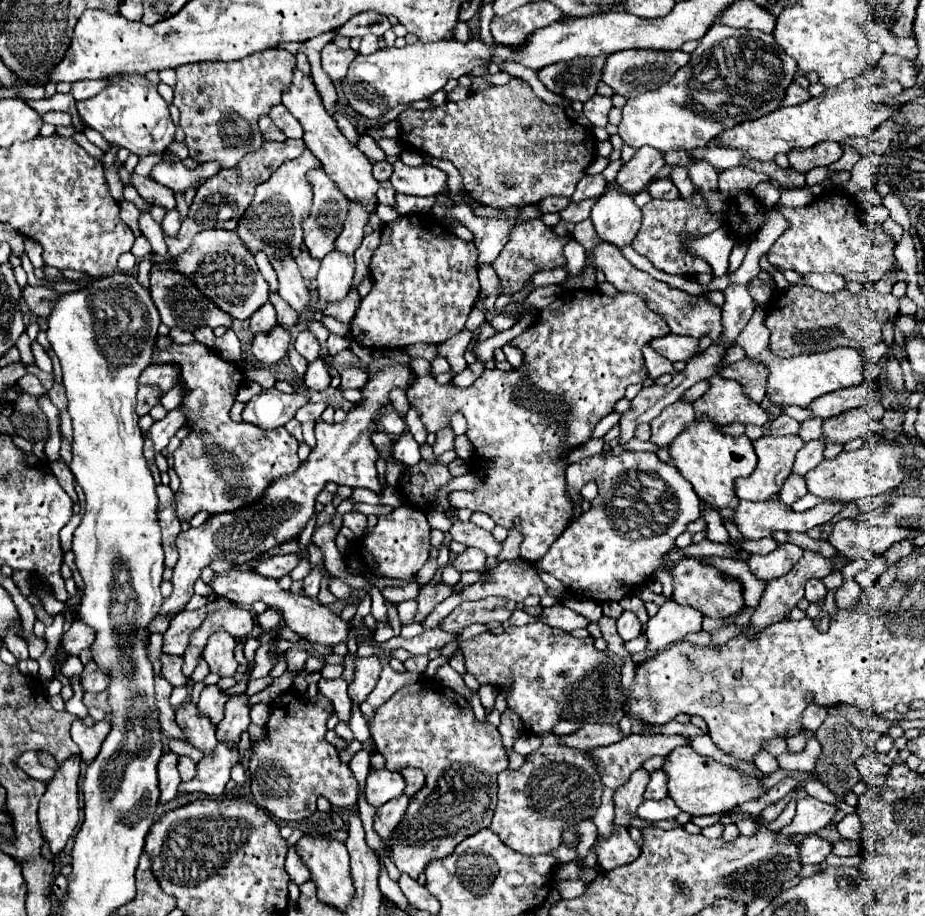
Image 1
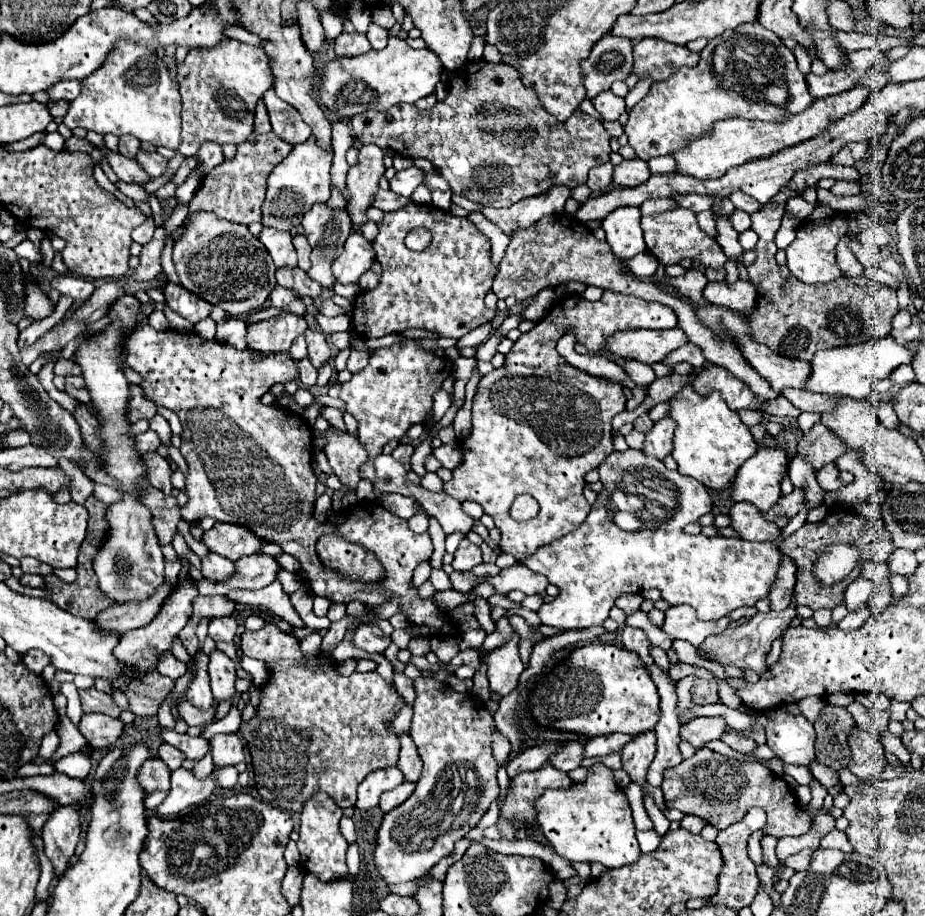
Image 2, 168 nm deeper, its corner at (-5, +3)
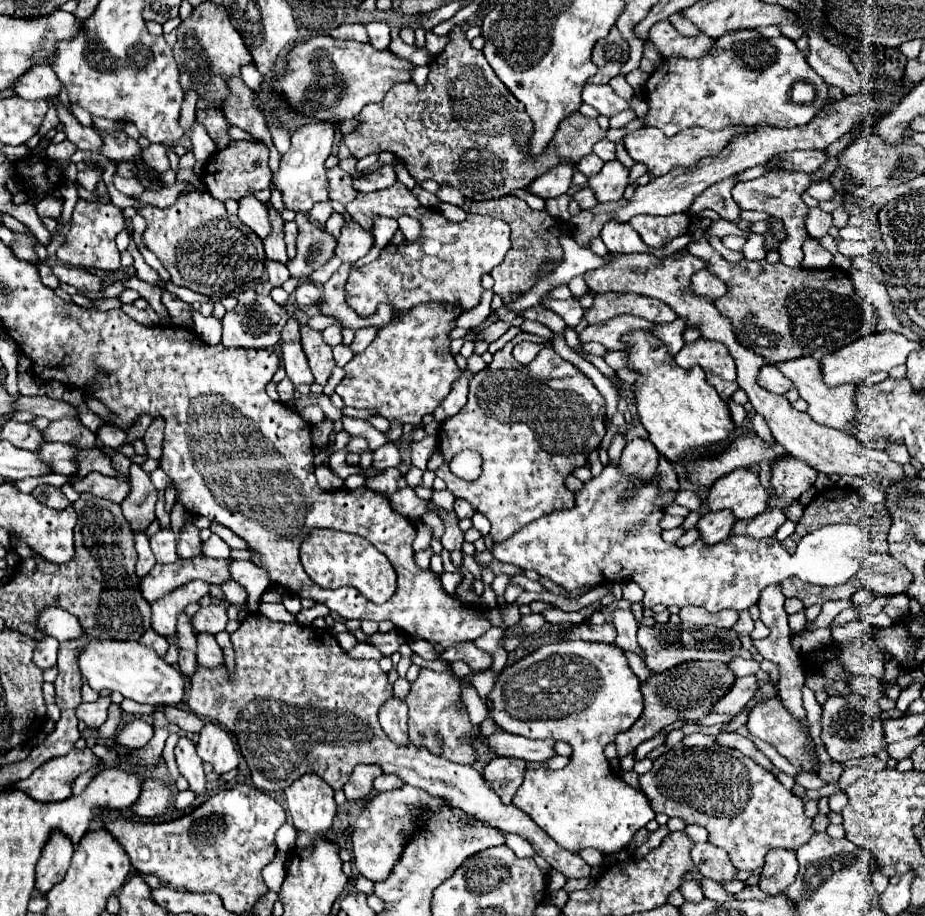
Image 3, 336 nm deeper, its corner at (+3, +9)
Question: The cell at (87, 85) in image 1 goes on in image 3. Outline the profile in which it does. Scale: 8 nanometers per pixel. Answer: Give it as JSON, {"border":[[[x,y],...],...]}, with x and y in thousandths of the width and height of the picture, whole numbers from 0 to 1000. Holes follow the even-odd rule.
{"border":[[[36,73],[31,82],[23,82],[18,91],[14,91],[14,99],[23,108],[53,108],[64,102],[66,88],[57,80],[55,73]]]}

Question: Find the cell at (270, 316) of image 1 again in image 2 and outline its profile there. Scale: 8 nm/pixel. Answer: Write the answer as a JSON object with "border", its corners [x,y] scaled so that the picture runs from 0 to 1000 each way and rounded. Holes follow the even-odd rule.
{"border":[[[299,311],[299,313],[295,316],[295,320],[293,320],[291,329],[293,329],[293,333],[295,333],[295,335],[306,337],[306,335],[310,335],[315,329],[319,329],[319,322],[317,322],[315,318],[310,318],[310,316],[306,316],[306,313],[302,313],[302,311]]]}

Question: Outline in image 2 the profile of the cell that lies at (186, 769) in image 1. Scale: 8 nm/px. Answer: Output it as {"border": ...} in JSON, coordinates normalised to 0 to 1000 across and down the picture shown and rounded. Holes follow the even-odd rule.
{"border":[[[176,811],[174,816],[172,816],[172,826],[183,835],[183,840],[194,840],[196,835],[198,835],[198,831],[202,829],[194,818],[187,818],[187,813],[183,813],[183,811]]]}

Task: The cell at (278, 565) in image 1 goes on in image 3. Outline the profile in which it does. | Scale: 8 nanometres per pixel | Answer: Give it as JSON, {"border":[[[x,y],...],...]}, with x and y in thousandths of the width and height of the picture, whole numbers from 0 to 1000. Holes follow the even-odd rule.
{"border":[[[215,608],[213,610],[191,610],[189,615],[170,615],[165,623],[152,634],[152,647],[155,652],[165,658],[174,650],[209,634],[217,632],[226,639],[239,639],[248,630],[248,610],[226,610]]]}

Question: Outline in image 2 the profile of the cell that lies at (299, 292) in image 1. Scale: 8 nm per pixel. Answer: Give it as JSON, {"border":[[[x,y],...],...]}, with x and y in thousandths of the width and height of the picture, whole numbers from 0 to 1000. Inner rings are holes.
{"border":[[[286,248],[280,263],[289,270],[297,291],[321,291],[321,274],[317,272],[317,259],[312,254]]]}

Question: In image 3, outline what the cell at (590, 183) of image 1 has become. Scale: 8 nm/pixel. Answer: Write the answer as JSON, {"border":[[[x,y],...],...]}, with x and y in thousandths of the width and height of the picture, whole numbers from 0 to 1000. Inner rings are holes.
{"border":[[[643,167],[632,169],[632,171],[624,178],[624,187],[628,187],[628,189],[630,189],[630,191],[635,191],[635,193],[645,191],[645,189],[650,187],[650,182],[652,182],[652,176],[650,176]]]}

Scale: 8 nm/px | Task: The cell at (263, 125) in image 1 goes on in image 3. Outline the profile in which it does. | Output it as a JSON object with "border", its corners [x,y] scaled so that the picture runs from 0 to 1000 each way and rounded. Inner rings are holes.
{"border":[[[261,84],[248,86],[248,102],[250,104],[248,108],[243,108],[241,117],[241,123],[248,130],[248,134],[258,141],[265,141],[267,145],[282,152],[282,156],[293,160],[295,154],[291,141],[286,139],[286,128],[282,126],[280,117],[274,115],[274,102],[269,95],[265,95]]]}

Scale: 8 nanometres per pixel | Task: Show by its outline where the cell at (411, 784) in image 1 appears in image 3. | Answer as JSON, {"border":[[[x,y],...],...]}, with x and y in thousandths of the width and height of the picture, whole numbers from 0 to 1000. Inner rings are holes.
{"border":[[[421,763],[412,770],[410,789],[425,811],[442,811],[440,805],[440,767],[431,763]]]}

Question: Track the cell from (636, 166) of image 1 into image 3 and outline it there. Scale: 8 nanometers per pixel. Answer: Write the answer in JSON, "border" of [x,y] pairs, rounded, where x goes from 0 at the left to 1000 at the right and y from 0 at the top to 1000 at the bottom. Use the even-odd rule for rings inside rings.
{"border":[[[658,176],[641,195],[637,195],[637,204],[648,222],[669,219],[678,204],[678,193],[680,187],[669,176]]]}

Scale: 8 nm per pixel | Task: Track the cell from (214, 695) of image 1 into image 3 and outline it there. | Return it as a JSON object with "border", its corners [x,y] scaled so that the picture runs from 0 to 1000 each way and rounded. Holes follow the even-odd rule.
{"border":[[[226,691],[213,693],[213,724],[222,728],[237,728],[241,724],[241,711],[235,704],[232,695]]]}

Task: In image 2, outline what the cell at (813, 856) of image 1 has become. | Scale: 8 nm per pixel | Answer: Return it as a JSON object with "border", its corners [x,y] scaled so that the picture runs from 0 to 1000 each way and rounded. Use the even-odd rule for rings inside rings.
{"border":[[[868,927],[859,933],[855,933],[853,938],[849,938],[849,944],[859,951],[870,951],[870,949],[875,949],[877,938],[879,938],[879,927]]]}

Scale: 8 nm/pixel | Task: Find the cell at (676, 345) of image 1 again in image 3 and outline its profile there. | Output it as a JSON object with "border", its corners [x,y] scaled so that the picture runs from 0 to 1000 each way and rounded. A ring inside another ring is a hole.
{"border":[[[671,344],[671,346],[663,346],[654,353],[645,353],[645,355],[635,355],[630,364],[626,364],[626,372],[628,374],[637,374],[637,372],[645,372],[650,377],[654,377],[658,383],[671,383],[676,379],[676,374],[671,372],[671,366],[684,361],[684,359],[695,359],[702,361],[706,353],[697,350],[697,348],[689,348],[682,344]]]}

